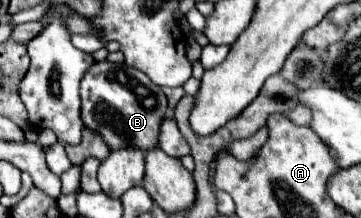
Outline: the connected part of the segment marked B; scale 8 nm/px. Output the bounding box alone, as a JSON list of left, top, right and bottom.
[80,60,168,152]

